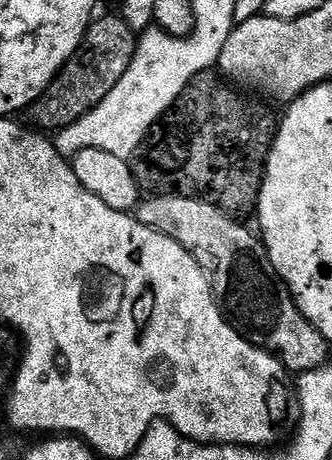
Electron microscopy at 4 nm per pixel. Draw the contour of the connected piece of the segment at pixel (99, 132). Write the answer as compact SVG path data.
M151 28L143 33L137 41L135 54L132 56L131 64L127 68L126 74L110 90L106 98L101 100L98 106L88 112L70 127L60 129L54 138L55 148L60 152L61 157L71 158L82 149L102 150L115 157L127 161L136 154L143 145L145 138L151 131L151 127L159 121L163 115L166 95L175 95L185 83L191 81L203 71L212 60L210 55L200 54L200 44L194 37L172 36L161 28Z

